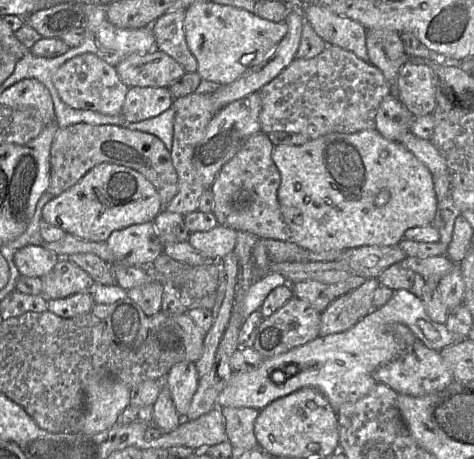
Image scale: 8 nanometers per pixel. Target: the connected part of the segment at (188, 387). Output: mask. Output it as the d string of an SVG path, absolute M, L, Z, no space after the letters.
M191 362L175 364L165 377L165 385L168 386L175 408L182 418L188 412L199 380L195 364Z

